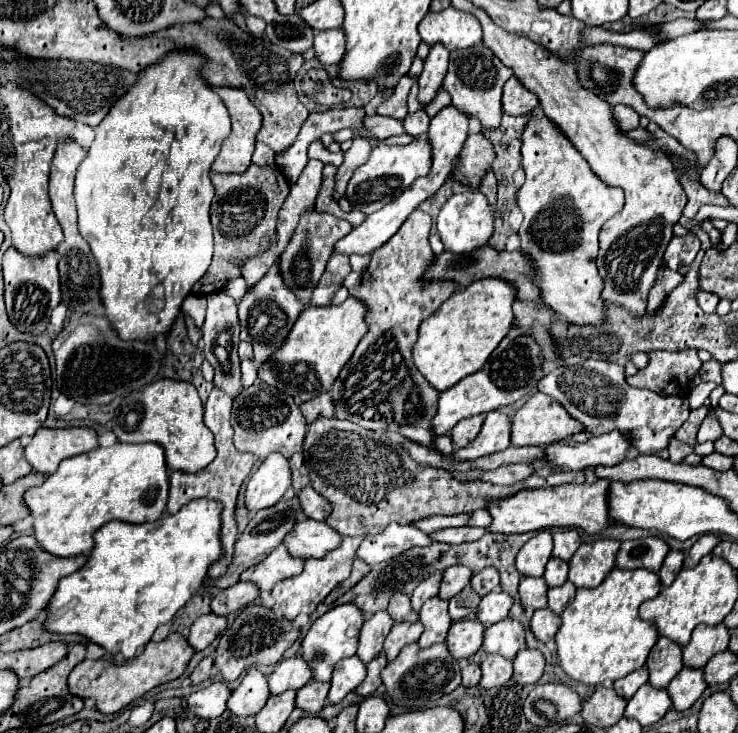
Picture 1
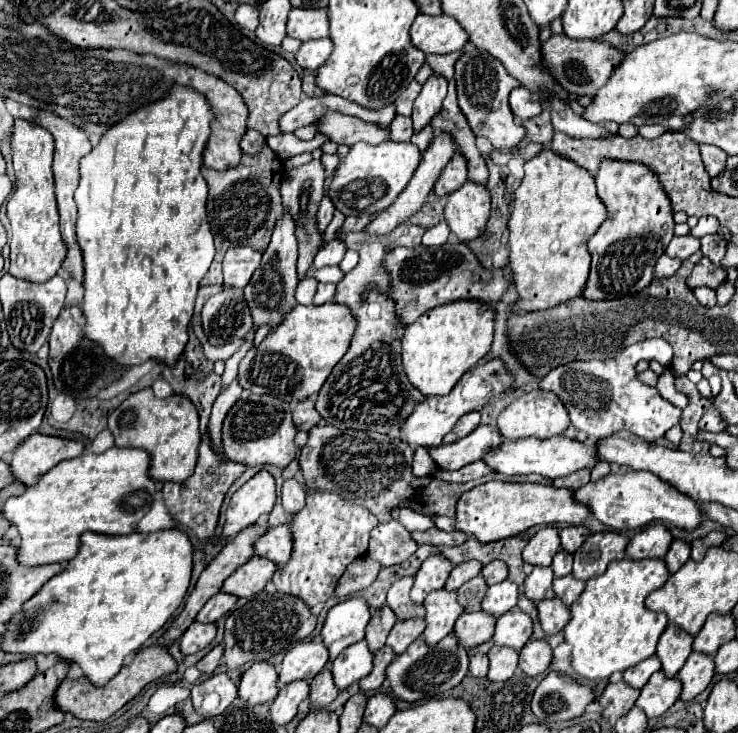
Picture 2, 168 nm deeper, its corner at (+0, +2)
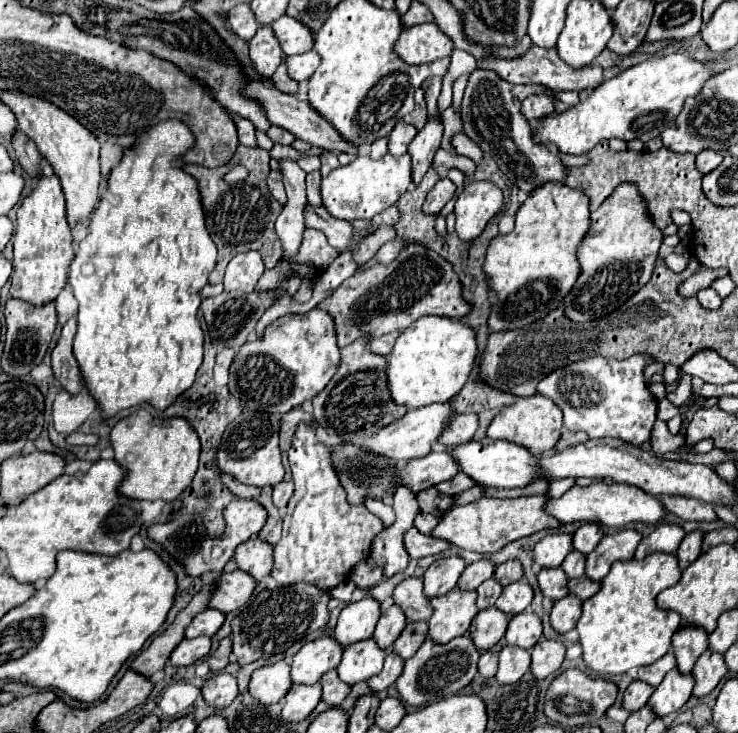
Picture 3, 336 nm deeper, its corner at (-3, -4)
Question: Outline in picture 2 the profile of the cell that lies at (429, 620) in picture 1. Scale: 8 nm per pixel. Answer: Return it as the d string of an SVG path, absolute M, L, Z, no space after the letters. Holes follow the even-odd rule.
M435 590L427 594L423 606L427 620L423 638L429 646L435 646L439 640L443 640L447 634L453 632L455 620L463 612L463 608L457 602L457 592L447 592L447 590Z

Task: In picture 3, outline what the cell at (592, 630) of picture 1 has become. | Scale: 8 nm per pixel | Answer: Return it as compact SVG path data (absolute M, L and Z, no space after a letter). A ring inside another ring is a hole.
M654 552L654 556L646 556L644 560L626 560L626 562L614 562L610 574L602 580L602 588L592 598L584 600L582 604L582 616L578 620L578 632L580 632L580 644L584 648L584 662L596 676L614 676L624 674L630 668L640 668L646 664L656 662L662 658L670 646L672 646L672 634L680 628L680 616L672 610L662 610L656 606L656 596L664 590L674 586L680 580L680 568L678 558L674 554L666 552Z

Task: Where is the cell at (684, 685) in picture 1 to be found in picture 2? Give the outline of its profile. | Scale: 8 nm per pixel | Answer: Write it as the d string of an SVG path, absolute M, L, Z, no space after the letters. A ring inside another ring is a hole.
M691 652L691 656L685 662L685 666L677 674L677 678L683 684L681 700L687 702L687 700L693 700L697 694L701 694L711 684L711 678L715 674L713 668L715 668L715 664L713 664L711 656Z

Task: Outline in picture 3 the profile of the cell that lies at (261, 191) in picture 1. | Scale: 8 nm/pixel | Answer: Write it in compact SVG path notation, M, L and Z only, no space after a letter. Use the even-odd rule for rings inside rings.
M238 144L234 158L222 168L210 170L210 168L202 168L198 164L182 164L182 170L188 172L190 176L194 176L198 182L202 208L204 208L204 216L206 216L206 228L218 248L218 262L210 274L210 284L222 282L226 264L240 252L256 250L262 254L266 268L274 268L282 258L282 242L278 240L278 236L274 232L274 220L278 218L282 208L278 206L278 202L266 188L266 176L270 172L270 152L266 152L262 148L246 148L246 146ZM238 164L242 164L250 170L248 178L238 184L224 182L222 176Z

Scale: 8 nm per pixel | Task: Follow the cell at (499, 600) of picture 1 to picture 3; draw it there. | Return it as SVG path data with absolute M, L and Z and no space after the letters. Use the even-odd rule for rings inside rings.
M526 578L504 586L504 592L500 594L500 598L496 600L496 608L500 608L502 612L506 612L510 618L524 612L530 602L534 598L534 590L532 586L526 582Z

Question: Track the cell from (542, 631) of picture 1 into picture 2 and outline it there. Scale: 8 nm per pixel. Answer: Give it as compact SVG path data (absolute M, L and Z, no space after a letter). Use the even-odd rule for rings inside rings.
M559 598L537 602L537 612L539 624L547 636L561 632L569 622L569 608Z

